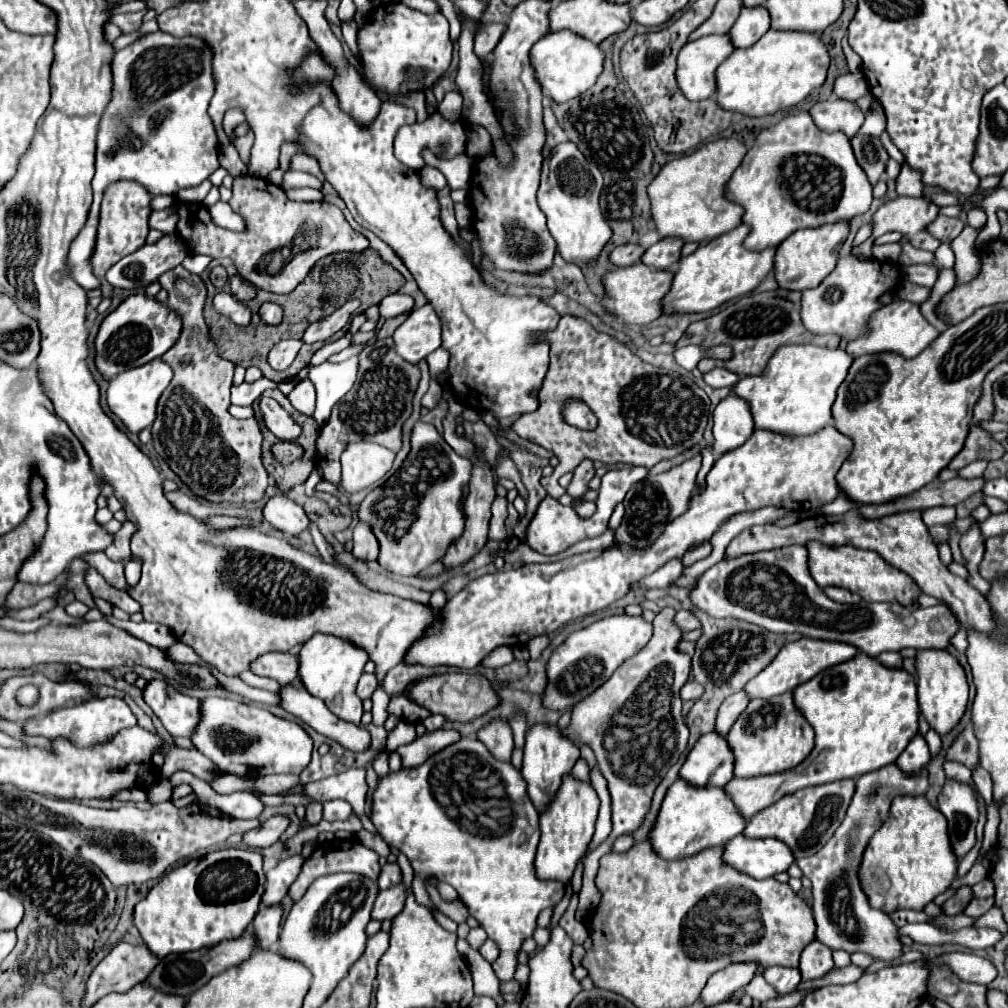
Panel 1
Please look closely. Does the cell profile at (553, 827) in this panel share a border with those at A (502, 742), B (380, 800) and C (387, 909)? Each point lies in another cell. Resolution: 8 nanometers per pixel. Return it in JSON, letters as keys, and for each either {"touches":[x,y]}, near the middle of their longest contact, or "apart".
{"A":"apart","B":{"touches":[535,855]},"C":"apart"}

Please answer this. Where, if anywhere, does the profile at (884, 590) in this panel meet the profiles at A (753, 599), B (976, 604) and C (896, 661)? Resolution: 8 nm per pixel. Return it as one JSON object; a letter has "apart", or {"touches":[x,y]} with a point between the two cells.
{"A":{"touches":[809,571]},"B":{"touches":[876,553]},"C":"apart"}

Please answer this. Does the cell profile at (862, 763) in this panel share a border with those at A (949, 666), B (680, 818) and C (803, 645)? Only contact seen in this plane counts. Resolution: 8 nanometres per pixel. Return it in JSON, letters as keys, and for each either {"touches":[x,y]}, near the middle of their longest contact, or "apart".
{"A":{"touches":[916,695]},"B":{"touches":[734,804]},"C":{"touches":[822,671]}}

